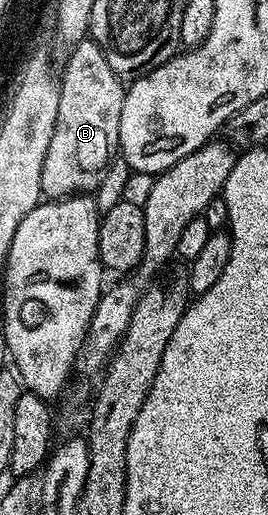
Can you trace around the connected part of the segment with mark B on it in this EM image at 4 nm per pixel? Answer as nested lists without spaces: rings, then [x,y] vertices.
[[[90,38],[82,40],[75,48],[66,53],[67,65],[61,68],[59,82],[59,105],[57,106],[57,122],[49,142],[49,150],[45,154],[45,166],[41,166],[41,190],[47,198],[66,198],[76,194],[91,194],[99,187],[103,173],[108,164],[119,152],[119,123],[121,122],[121,106],[125,91],[124,81],[109,66],[109,58]]]

